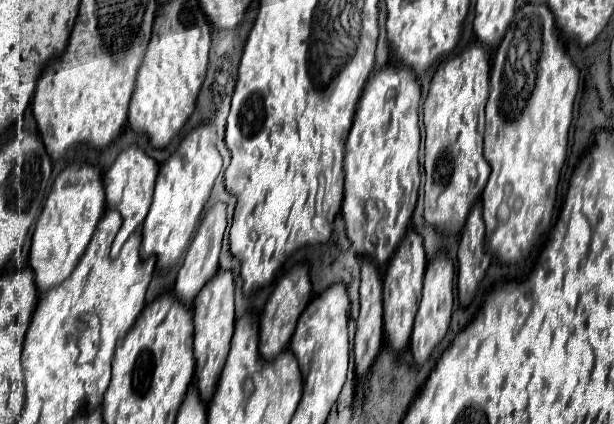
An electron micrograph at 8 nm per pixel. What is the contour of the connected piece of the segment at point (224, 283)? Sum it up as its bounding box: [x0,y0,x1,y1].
[194,271,234,399]

